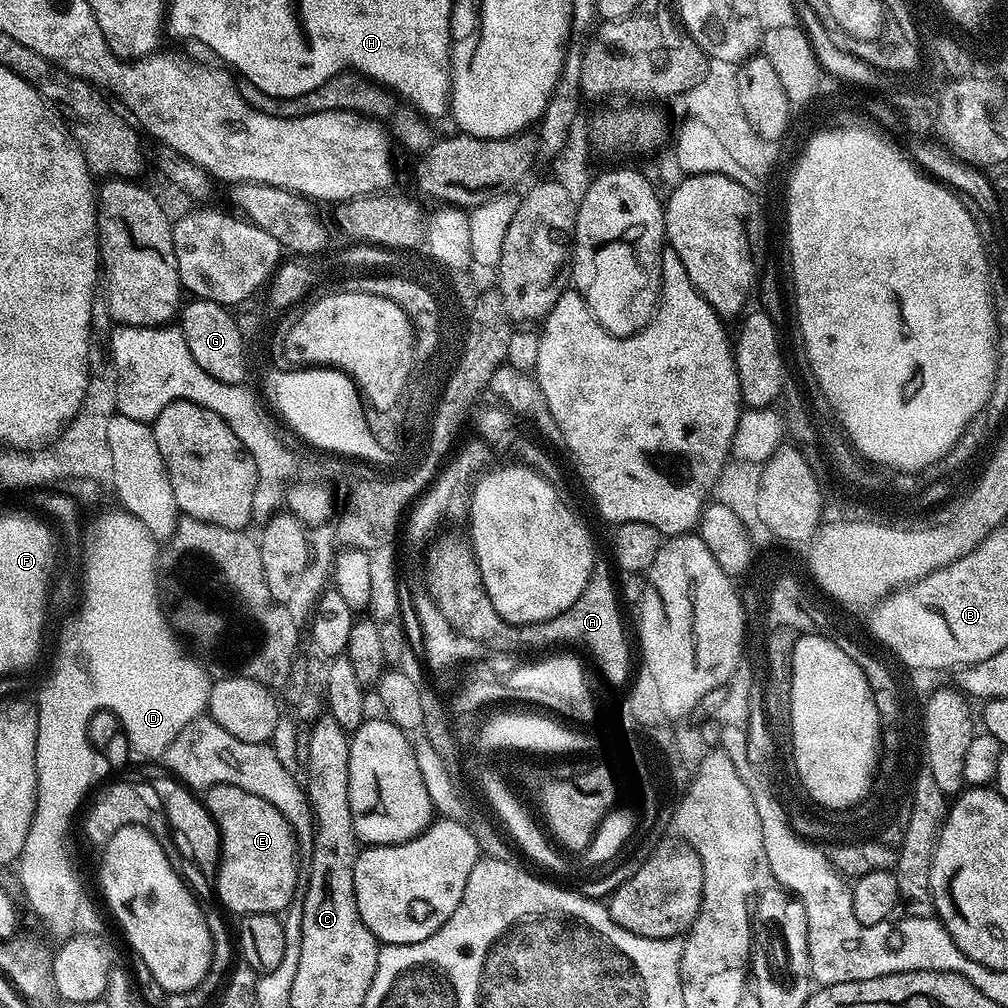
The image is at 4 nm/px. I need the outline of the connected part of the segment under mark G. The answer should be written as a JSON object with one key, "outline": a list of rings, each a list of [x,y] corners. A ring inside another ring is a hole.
{"outline":[[[192,298],[189,301],[179,313],[178,327],[186,338],[186,346],[190,346],[190,354],[194,354],[194,362],[198,362],[198,366],[202,366],[202,370],[206,370],[206,374],[218,382],[244,384],[250,371],[249,365],[243,361],[243,342],[236,316],[228,313],[231,311],[225,305],[216,304],[213,300]]]}

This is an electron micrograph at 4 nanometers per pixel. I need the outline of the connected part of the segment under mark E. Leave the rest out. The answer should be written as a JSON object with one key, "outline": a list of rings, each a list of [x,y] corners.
{"outline":[[[229,784],[212,785],[203,793],[202,801],[220,831],[220,865],[214,885],[221,902],[235,914],[283,913],[298,895],[296,833],[288,820],[266,798]]]}

